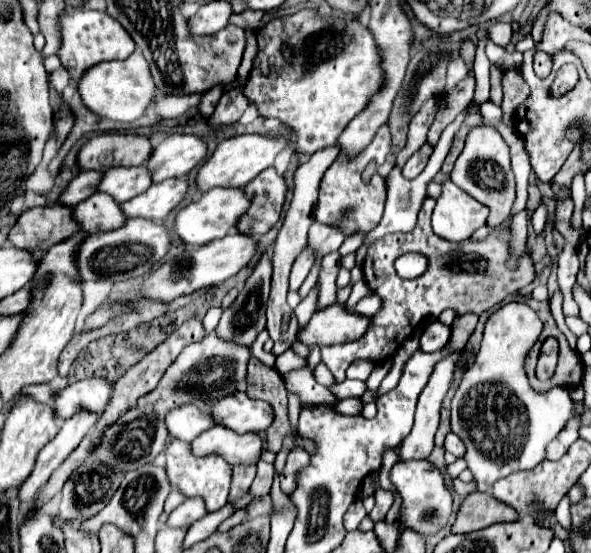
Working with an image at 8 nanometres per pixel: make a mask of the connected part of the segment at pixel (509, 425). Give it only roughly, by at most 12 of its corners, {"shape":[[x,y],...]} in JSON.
{"shape":[[511,302],[485,324],[451,400],[479,492],[543,462],[575,418],[535,392],[543,323]]}

